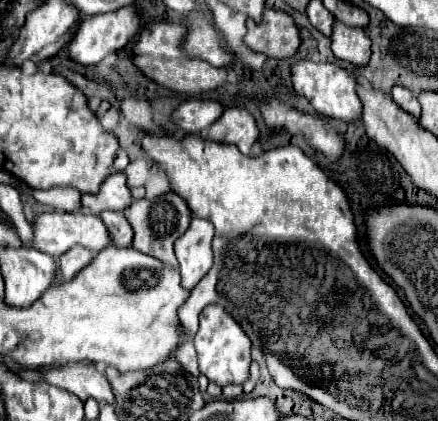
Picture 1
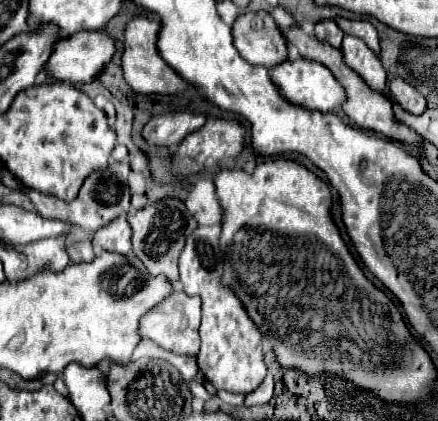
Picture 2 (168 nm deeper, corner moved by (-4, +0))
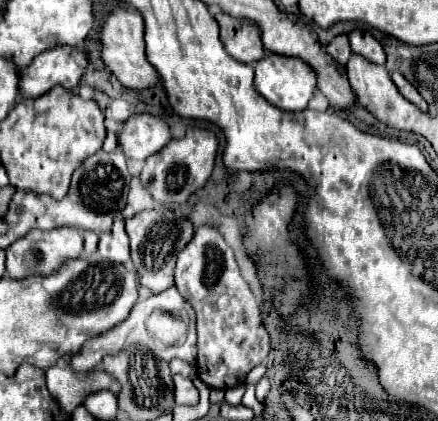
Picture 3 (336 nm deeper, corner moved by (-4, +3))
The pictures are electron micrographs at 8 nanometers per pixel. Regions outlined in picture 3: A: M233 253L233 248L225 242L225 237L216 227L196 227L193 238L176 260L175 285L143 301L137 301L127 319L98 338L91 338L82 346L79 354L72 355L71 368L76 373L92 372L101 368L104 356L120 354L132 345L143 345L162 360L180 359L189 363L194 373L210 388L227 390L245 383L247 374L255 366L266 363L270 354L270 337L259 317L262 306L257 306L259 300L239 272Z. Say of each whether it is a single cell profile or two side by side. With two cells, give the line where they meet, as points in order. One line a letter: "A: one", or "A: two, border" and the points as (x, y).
A: two, border (175, 285), (176, 290), (192, 306), (195, 312), (197, 373)

